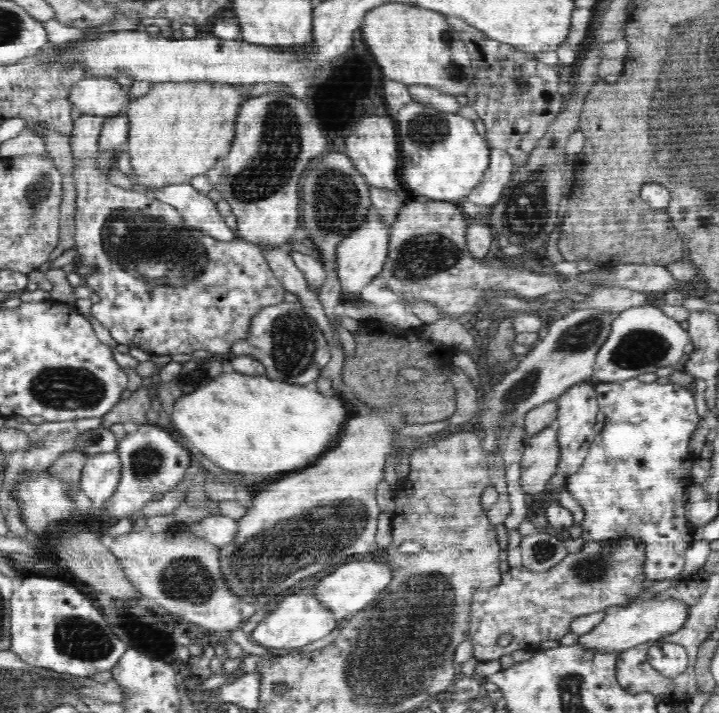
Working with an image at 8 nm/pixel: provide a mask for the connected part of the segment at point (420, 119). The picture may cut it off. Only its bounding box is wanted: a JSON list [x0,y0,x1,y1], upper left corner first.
[396,102,491,203]

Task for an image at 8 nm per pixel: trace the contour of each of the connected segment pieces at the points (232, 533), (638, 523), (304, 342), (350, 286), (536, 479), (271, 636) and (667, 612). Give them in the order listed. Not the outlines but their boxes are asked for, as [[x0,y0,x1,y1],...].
[[189,512,238,547],[567,379,701,580],[230,301,330,382],[336,209,391,299],[520,421,560,496],[250,592,338,652],[579,599,689,652]]

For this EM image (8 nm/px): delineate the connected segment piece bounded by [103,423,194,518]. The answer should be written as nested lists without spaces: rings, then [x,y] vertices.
[[[144,423],[138,425],[136,432],[126,434],[116,450],[122,463],[118,486],[104,504],[107,516],[124,518],[140,510],[154,494],[172,490],[182,480],[186,472],[194,470],[190,453],[184,449],[183,442],[167,429]]]

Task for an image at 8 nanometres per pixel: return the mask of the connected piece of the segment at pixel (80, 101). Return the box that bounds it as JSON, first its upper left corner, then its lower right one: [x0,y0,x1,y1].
[69,75,130,117]

